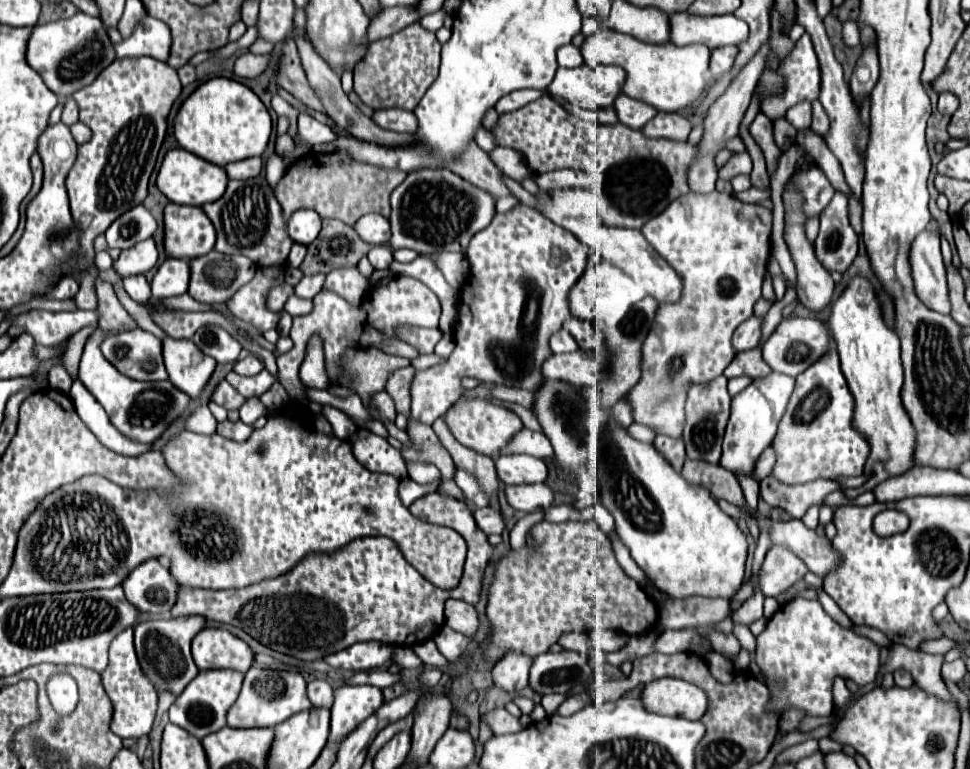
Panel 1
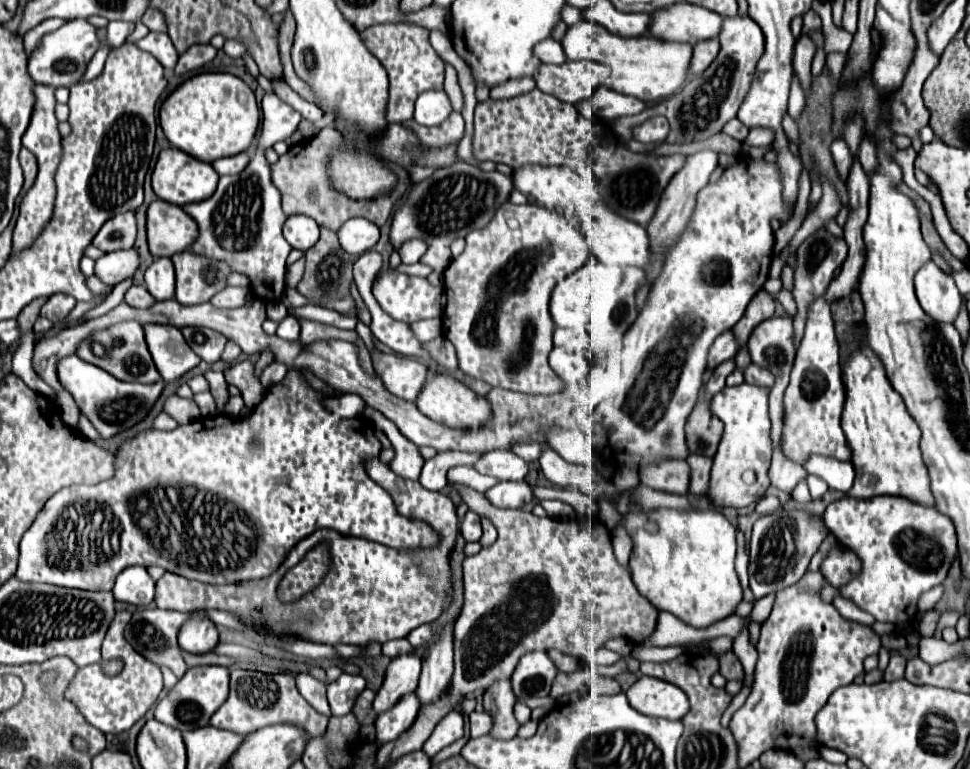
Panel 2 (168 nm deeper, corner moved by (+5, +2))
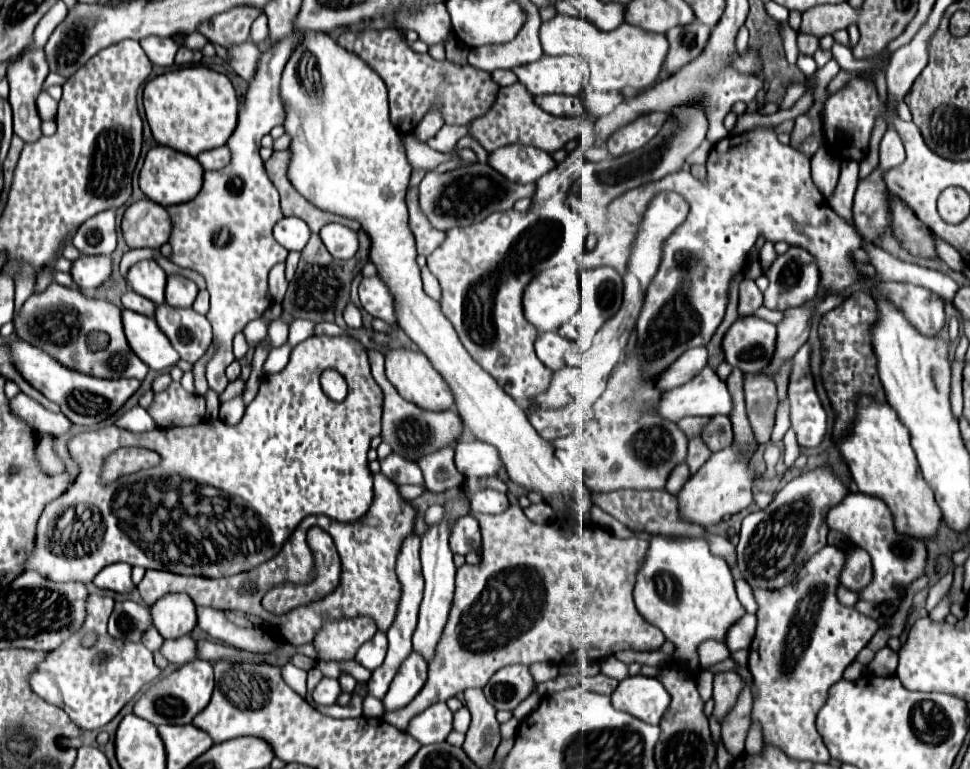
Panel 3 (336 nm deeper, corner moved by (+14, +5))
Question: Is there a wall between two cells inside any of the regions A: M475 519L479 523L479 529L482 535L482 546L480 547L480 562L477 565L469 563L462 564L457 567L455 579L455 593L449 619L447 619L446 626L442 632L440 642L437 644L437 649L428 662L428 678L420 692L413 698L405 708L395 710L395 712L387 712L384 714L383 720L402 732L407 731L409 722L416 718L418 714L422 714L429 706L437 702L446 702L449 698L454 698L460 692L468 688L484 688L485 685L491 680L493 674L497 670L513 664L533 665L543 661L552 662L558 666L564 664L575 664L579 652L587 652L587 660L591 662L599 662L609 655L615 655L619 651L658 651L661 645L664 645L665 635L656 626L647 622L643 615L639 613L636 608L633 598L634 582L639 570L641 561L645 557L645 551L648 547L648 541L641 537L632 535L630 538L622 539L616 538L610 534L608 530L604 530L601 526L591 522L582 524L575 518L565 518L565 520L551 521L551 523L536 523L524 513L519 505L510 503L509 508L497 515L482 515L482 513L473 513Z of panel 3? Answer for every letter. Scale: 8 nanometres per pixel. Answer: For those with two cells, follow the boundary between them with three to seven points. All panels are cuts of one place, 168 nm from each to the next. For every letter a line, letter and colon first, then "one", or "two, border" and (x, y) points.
A: one

